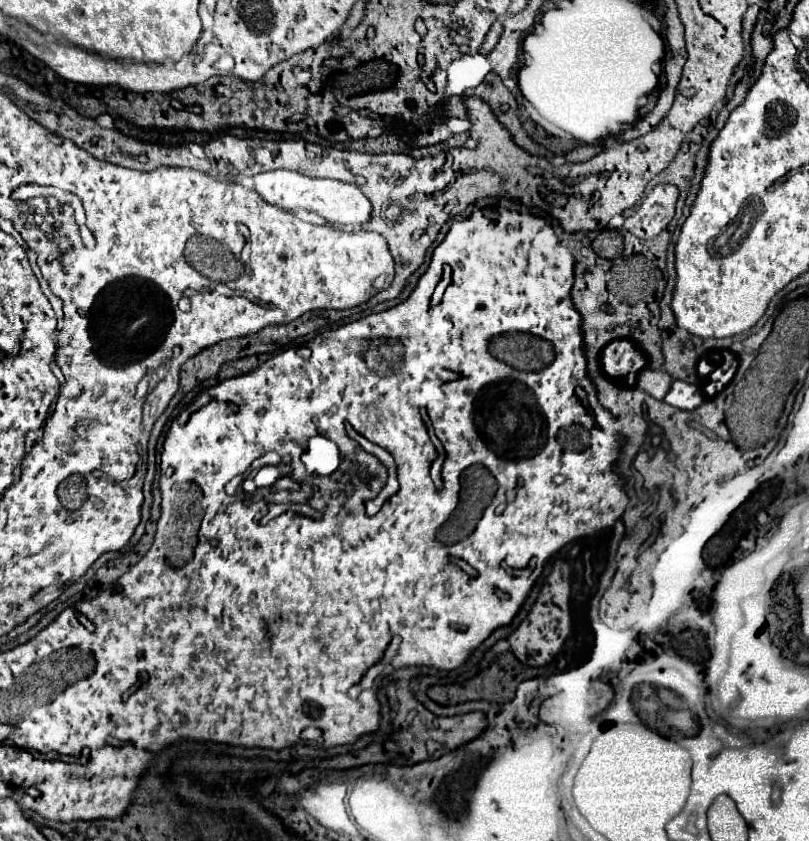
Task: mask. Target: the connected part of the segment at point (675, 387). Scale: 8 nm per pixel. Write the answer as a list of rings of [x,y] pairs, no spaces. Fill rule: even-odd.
[[[674,381],[670,385],[670,391],[664,397],[664,403],[672,405],[676,409],[684,409],[684,411],[696,409],[702,401],[704,401],[702,391],[696,385],[690,385],[684,381]]]

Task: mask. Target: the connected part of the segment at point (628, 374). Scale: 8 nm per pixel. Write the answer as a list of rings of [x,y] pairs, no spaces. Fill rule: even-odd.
[[[626,339],[608,343],[600,355],[600,367],[614,383],[630,385],[636,381],[638,371],[646,365],[644,355]]]

